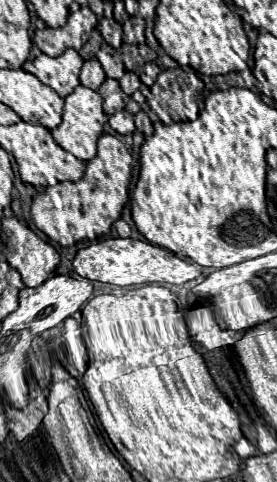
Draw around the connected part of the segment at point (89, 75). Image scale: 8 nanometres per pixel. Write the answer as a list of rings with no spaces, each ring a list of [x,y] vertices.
[[[90,59],[90,61],[84,61],[84,67],[82,67],[82,73],[80,73],[80,83],[88,89],[98,89],[102,83],[104,83],[106,75],[102,71],[102,65],[96,61],[96,59]]]

